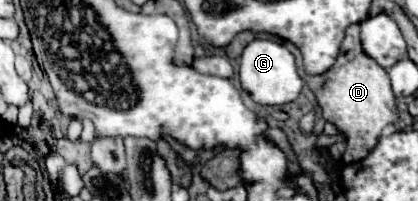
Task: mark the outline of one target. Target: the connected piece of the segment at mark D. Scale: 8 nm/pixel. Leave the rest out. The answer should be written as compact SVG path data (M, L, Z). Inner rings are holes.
M353 24L347 28L337 64L321 76L309 76L303 68L299 50L291 48L291 52L297 56L299 76L309 86L309 90L315 94L317 104L321 106L323 118L331 122L333 126L337 126L347 138L347 150L345 150L343 162L351 164L351 162L363 160L375 148L381 136L381 130L387 124L395 124L399 120L399 112L397 112L397 104L395 104L395 96L391 90L387 70L375 64L375 60L371 60L361 48L359 24Z

